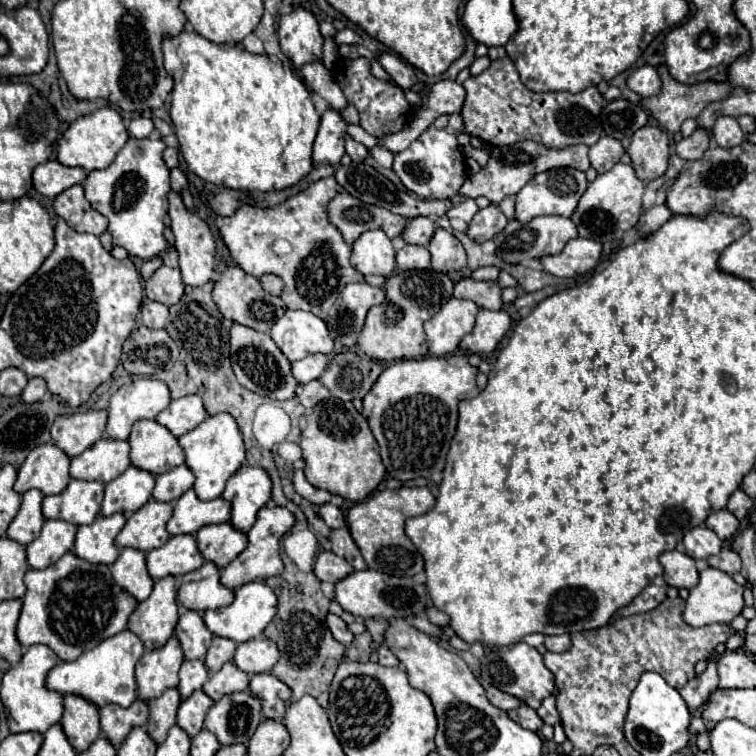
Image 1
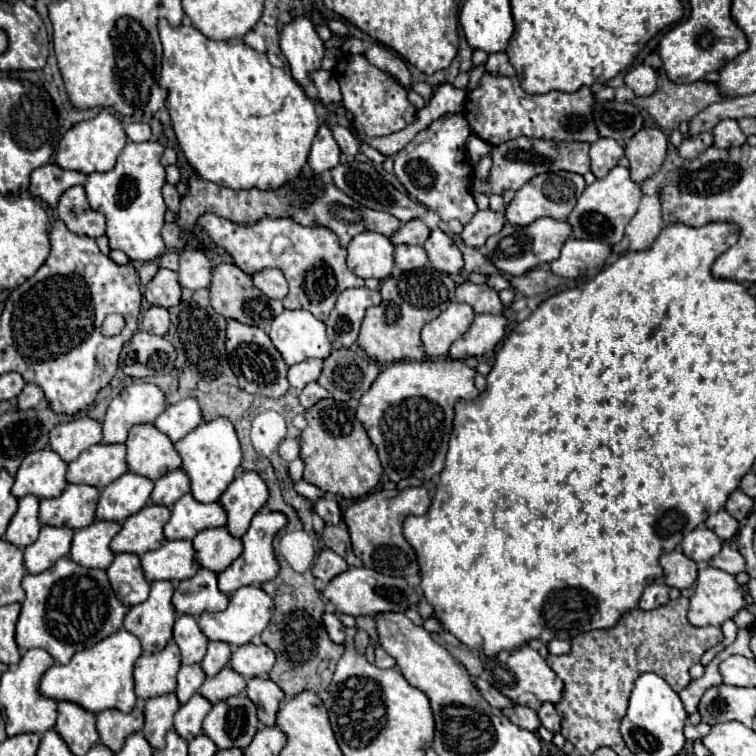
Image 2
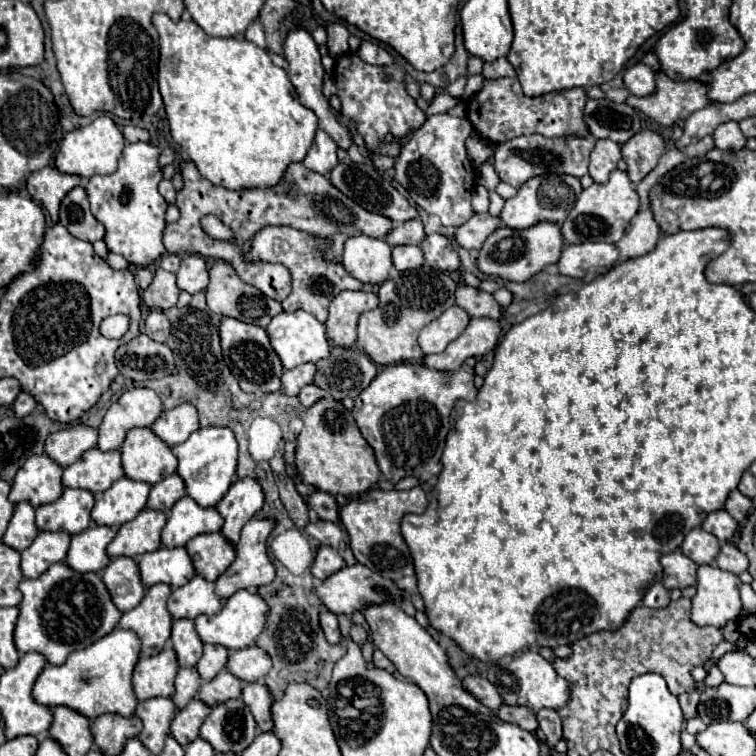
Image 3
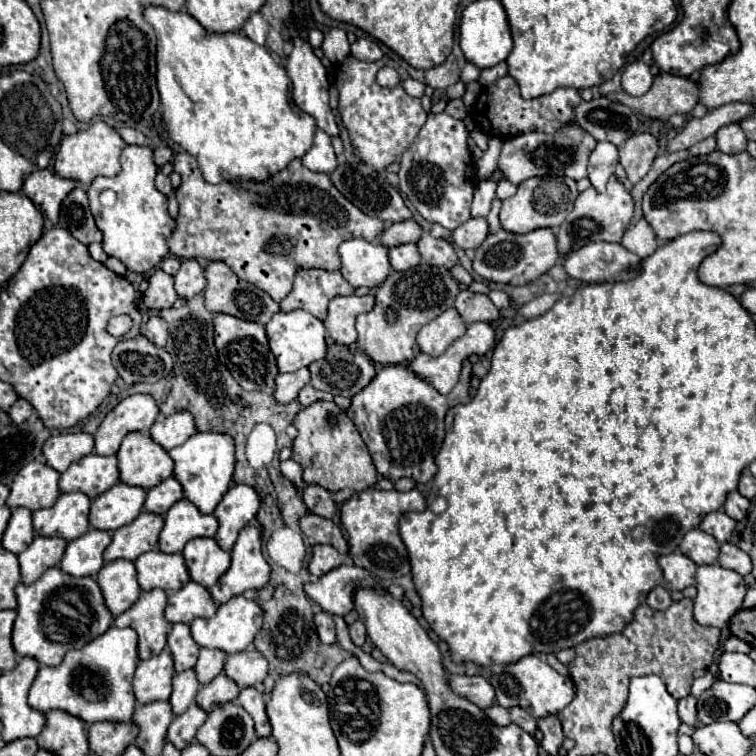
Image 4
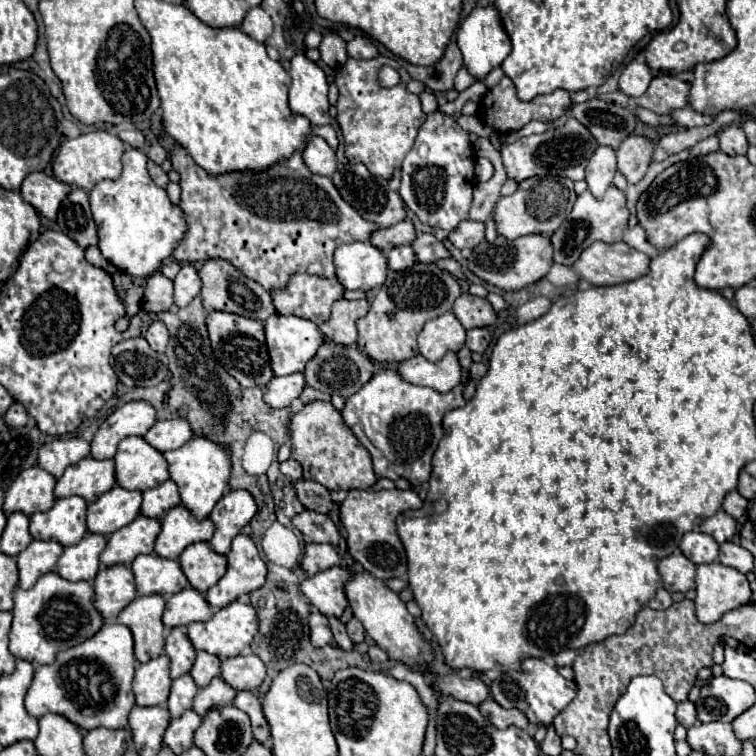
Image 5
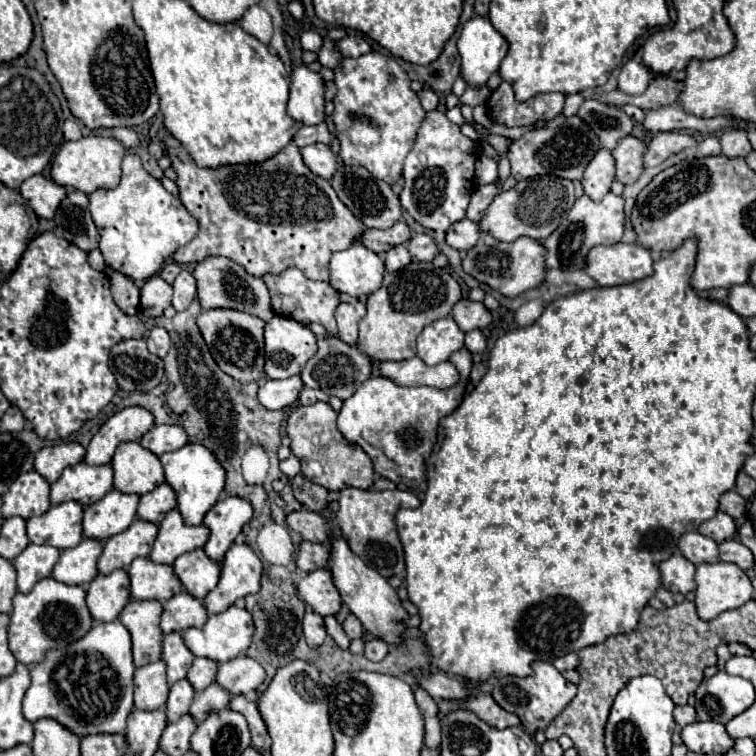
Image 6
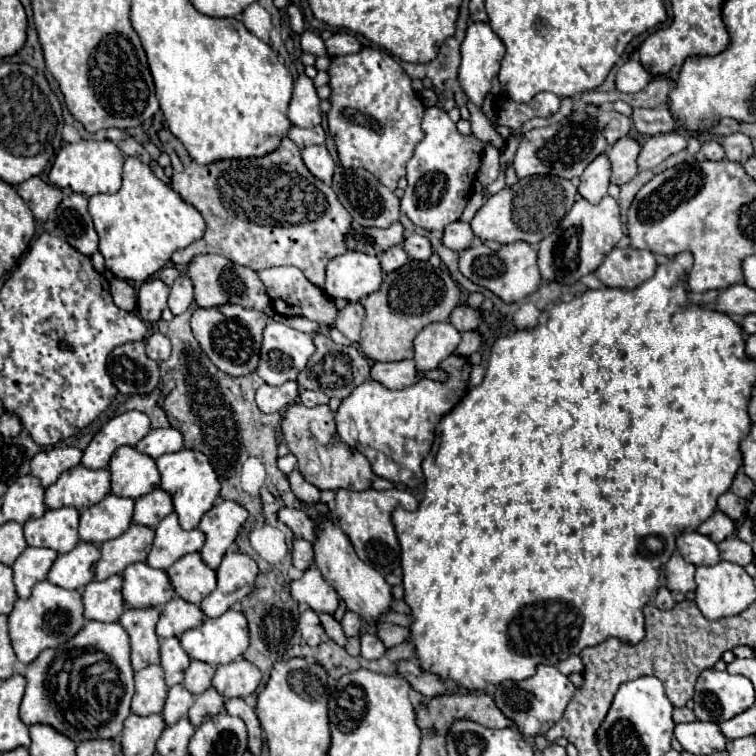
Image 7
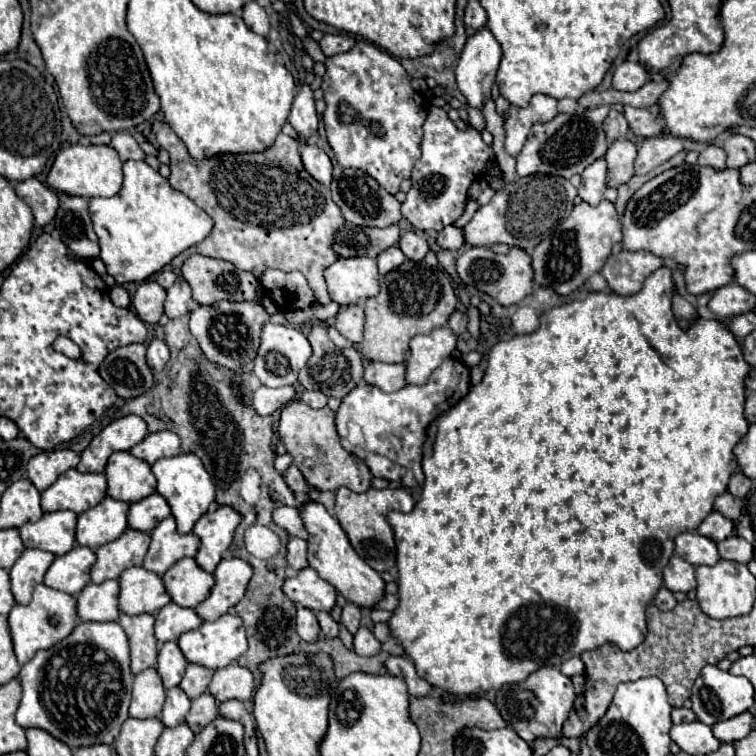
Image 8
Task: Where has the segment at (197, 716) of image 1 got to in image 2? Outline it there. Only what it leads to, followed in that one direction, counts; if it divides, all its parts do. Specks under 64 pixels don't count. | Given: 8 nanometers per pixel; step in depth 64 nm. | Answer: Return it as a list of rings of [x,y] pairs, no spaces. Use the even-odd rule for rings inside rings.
[[[200,694],[192,696],[192,700],[188,700],[188,704],[184,704],[184,706],[180,706],[180,710],[174,716],[174,730],[178,732],[178,736],[184,738],[186,742],[190,742],[198,734],[202,734],[202,720],[210,710],[212,710],[212,704],[208,704],[208,700],[204,700],[204,696],[200,696]]]

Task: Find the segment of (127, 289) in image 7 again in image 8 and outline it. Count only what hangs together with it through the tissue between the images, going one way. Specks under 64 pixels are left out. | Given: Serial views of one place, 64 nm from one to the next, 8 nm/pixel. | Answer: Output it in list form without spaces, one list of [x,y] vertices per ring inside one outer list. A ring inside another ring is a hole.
[[[116,284],[116,286],[110,290],[110,298],[112,298],[112,304],[118,306],[118,308],[128,308],[128,306],[130,306],[130,296],[128,296],[128,292],[126,292],[124,286],[118,286],[118,284]]]

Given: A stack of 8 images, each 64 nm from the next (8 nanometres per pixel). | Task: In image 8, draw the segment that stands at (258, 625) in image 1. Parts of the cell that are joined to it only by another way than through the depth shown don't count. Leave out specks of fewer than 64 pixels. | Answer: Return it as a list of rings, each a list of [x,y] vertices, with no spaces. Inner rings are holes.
[[[224,614],[214,622],[202,622],[200,628],[184,632],[178,638],[178,646],[180,646],[180,650],[188,662],[206,666],[210,670],[218,670],[218,668],[224,668],[224,666],[236,662],[238,656],[242,656],[246,652],[248,642],[244,636],[242,620],[236,614]]]

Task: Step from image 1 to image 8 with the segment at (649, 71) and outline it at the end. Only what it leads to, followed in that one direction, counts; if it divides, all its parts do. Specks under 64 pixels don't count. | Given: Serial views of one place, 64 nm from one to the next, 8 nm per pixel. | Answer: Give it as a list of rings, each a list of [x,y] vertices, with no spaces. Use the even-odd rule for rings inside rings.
[[[622,62],[612,76],[612,86],[620,92],[634,92],[648,82],[648,72],[638,62]]]

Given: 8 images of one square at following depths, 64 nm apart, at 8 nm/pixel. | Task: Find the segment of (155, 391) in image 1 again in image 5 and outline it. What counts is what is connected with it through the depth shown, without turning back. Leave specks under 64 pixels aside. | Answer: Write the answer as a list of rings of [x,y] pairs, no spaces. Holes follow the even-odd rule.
[[[140,400],[128,402],[120,406],[106,422],[98,428],[96,436],[90,442],[90,458],[94,460],[108,460],[114,458],[116,446],[122,438],[128,436],[144,436],[148,428],[156,422],[156,410]]]

